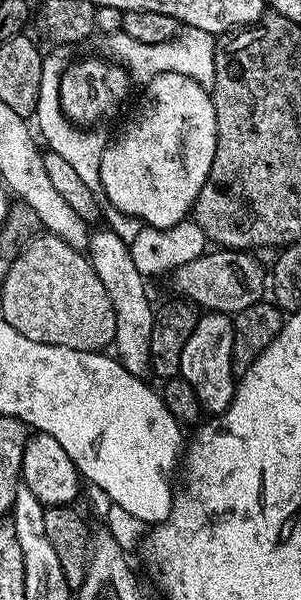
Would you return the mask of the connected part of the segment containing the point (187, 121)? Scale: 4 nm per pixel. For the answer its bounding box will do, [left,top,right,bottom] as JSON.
[100,72,218,228]

